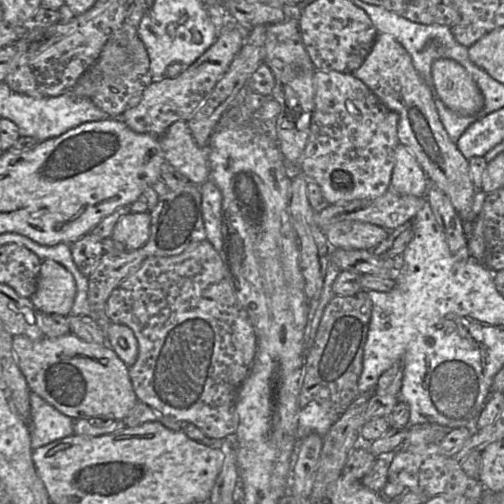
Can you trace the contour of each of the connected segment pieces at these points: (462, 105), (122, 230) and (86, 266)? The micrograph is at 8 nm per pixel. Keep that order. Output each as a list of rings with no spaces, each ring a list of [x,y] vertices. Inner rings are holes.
[[[437,59],[432,64],[435,94],[452,111],[475,115],[482,111],[484,97],[468,71],[451,59]]]
[[[150,212],[129,213],[115,225],[111,238],[125,251],[145,246],[151,233]]]
[[[89,232],[71,244],[71,251],[80,272],[89,277],[98,267],[105,252],[104,241]]]

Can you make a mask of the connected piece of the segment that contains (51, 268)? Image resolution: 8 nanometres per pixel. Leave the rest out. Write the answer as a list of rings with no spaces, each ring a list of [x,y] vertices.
[[[45,260],[41,264],[37,290],[30,297],[42,314],[71,314],[77,287],[73,275],[61,264]]]

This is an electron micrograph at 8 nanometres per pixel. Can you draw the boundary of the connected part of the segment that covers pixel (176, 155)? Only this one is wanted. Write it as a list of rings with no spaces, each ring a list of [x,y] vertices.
[[[177,121],[159,138],[168,163],[196,185],[210,179],[207,149],[199,147],[188,126],[188,121]]]

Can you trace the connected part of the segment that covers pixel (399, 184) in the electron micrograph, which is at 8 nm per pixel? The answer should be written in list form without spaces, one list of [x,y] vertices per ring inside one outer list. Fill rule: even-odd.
[[[403,144],[395,149],[395,165],[392,171],[390,189],[403,195],[426,196],[428,178],[415,156]]]

